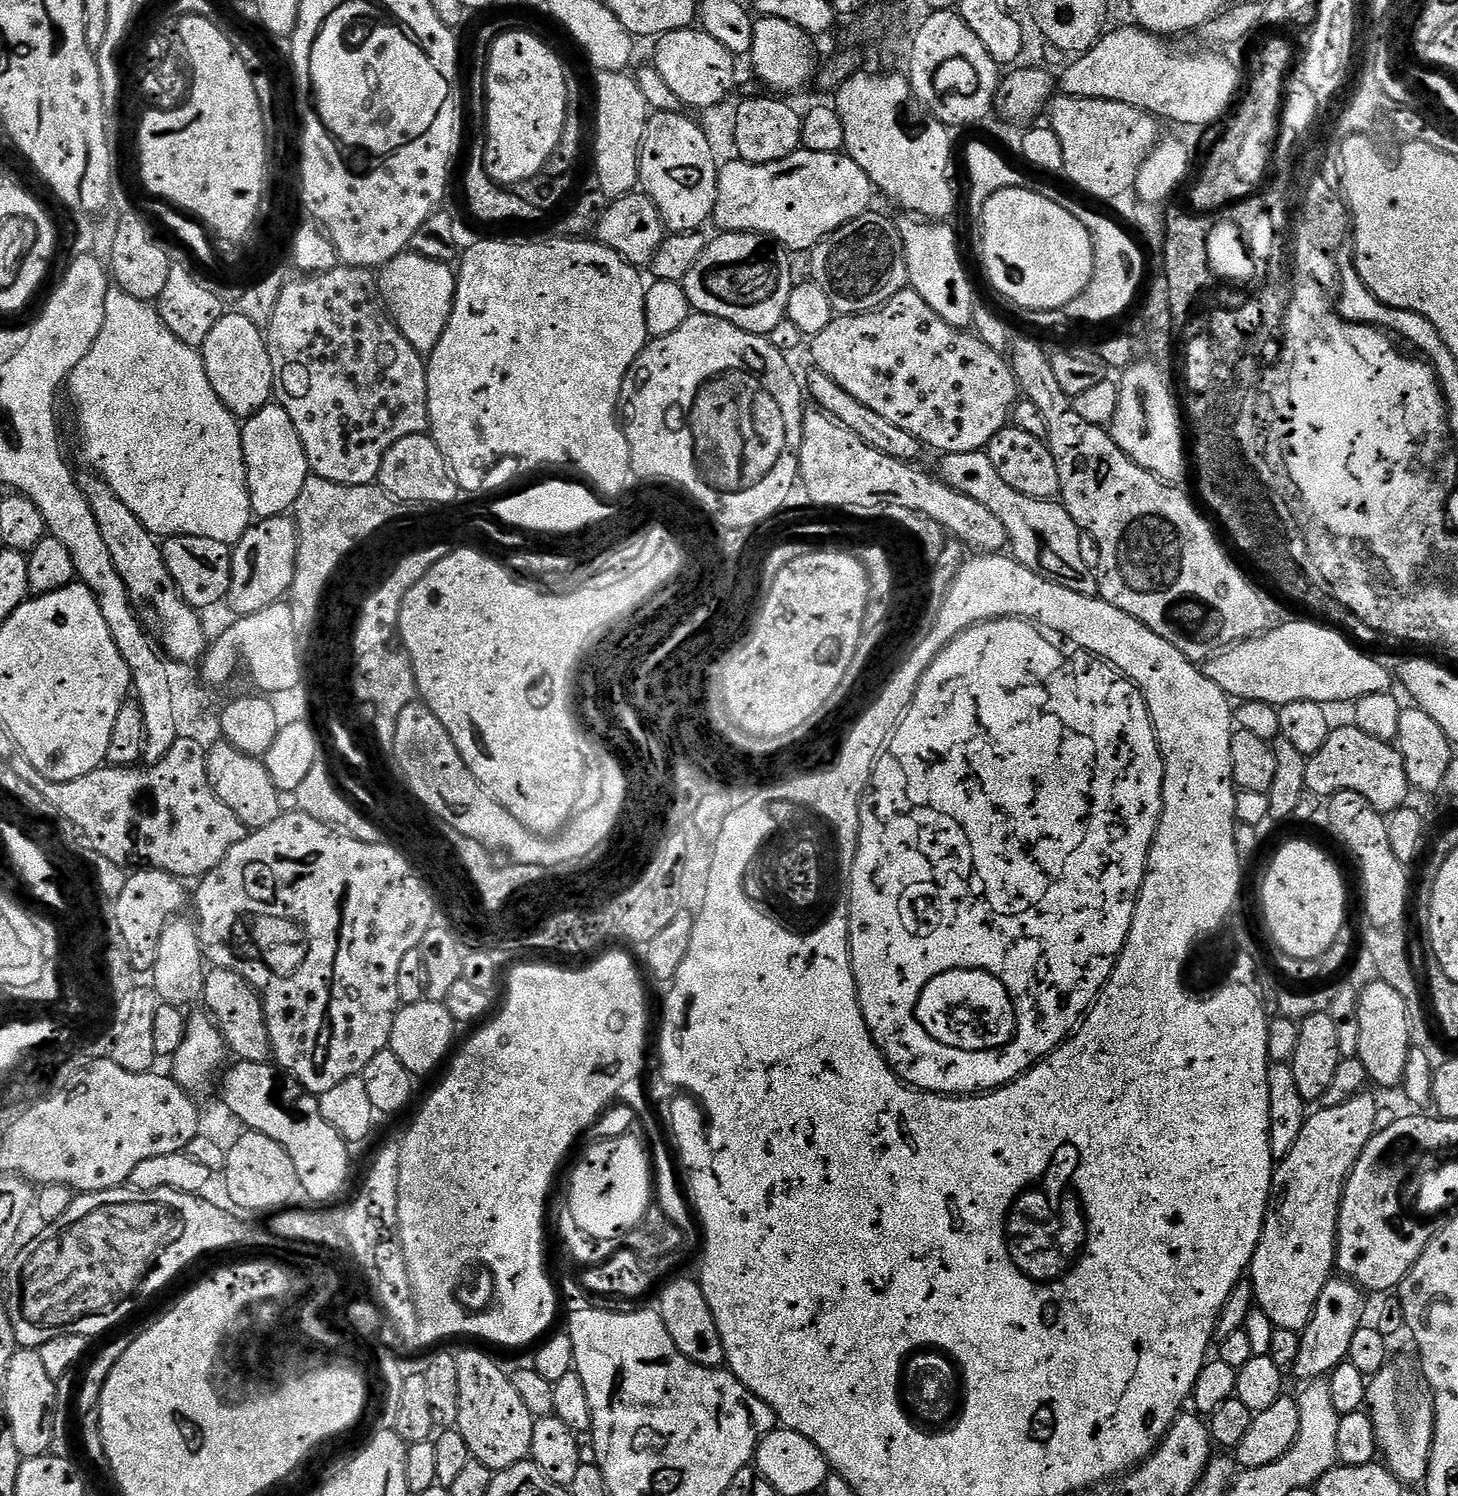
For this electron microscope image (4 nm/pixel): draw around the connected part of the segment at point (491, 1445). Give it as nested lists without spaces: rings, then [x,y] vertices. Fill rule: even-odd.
[[[468,1348],[465,1352],[455,1353],[458,1362],[458,1418],[456,1428],[466,1438],[466,1446],[470,1450],[473,1460],[482,1462],[493,1473],[506,1470],[518,1462],[529,1459],[532,1447],[530,1438],[534,1438],[534,1418],[530,1410],[522,1403],[518,1390],[514,1390],[511,1375],[503,1372],[484,1352],[475,1352]]]

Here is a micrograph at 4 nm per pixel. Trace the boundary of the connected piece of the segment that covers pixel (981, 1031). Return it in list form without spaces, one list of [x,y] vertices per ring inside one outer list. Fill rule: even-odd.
[[[966,972],[942,976],[928,986],[920,1004],[920,1020],[936,1044],[968,1054],[1000,1046],[1012,1028],[1012,1012],[1002,986],[984,974]]]

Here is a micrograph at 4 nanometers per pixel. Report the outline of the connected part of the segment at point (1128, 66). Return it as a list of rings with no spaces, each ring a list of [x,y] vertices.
[[[1139,26],[1105,31],[1094,47],[1079,53],[1073,59],[1076,61],[1058,76],[1059,91],[1065,96],[1073,96],[1079,100],[1122,102],[1126,106],[1140,108],[1161,121],[1173,120],[1176,124],[1200,124],[1199,126],[1215,125],[1216,119],[1228,107],[1231,109],[1237,99],[1236,83],[1239,82],[1240,76],[1236,73],[1235,66],[1226,57],[1219,56],[1216,53],[1219,51],[1188,52],[1183,56],[1178,49],[1171,48],[1164,40],[1167,39]]]

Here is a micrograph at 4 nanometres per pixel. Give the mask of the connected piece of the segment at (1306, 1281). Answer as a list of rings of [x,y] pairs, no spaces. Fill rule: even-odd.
[[[1365,1090],[1345,1104],[1333,1108],[1324,1106],[1321,1112],[1313,1116],[1311,1113],[1304,1121],[1302,1134],[1298,1134],[1298,1142],[1294,1142],[1294,1150],[1290,1150],[1290,1154],[1286,1154],[1286,1158],[1275,1165],[1268,1214],[1264,1218],[1264,1229],[1250,1265],[1250,1283],[1255,1303],[1277,1328],[1303,1333],[1304,1327],[1316,1313],[1316,1303],[1322,1290],[1333,1279],[1336,1268],[1336,1227],[1344,1181],[1358,1162],[1368,1139],[1378,1131],[1378,1105],[1370,1093]]]

